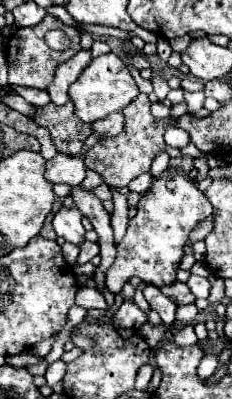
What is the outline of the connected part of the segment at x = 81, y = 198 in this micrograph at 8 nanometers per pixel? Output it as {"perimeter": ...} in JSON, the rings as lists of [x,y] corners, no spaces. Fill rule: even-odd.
{"perimeter":[[[81,185],[71,187],[71,197],[77,205],[77,209],[91,219],[93,229],[99,235],[99,247],[101,247],[101,265],[95,269],[95,283],[105,287],[105,271],[115,259],[115,243],[113,243],[113,227],[111,227],[111,215],[105,211],[103,203],[95,197],[93,191],[83,189]]]}

